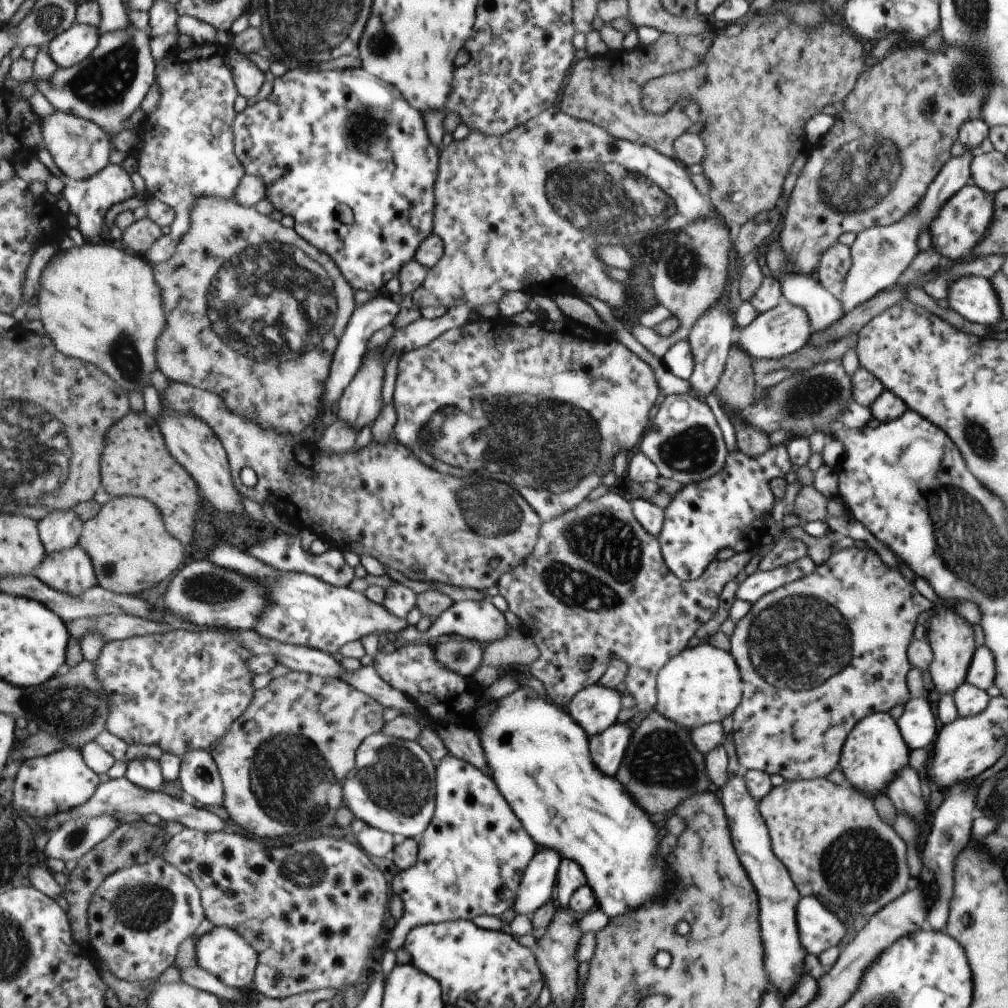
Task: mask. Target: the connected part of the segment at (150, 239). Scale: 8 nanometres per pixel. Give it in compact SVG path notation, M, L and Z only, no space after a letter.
M145 216L124 230L122 247L144 256L145 252L161 238L161 227Z

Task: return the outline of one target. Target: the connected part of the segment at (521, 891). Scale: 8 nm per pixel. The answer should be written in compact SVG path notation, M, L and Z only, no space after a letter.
M539 849L523 873L511 909L515 914L531 915L545 904L557 884L561 856L555 850Z

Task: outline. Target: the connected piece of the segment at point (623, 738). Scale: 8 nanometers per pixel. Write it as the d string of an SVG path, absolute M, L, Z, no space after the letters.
M615 722L605 732L591 736L591 758L595 758L595 766L599 766L603 774L613 776L617 772L633 734L634 730L631 730L628 724Z

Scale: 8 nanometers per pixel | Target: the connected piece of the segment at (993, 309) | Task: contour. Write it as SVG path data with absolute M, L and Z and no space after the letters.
M961 276L947 286L948 308L965 320L989 327L1003 319L1001 300L993 284L981 276Z

